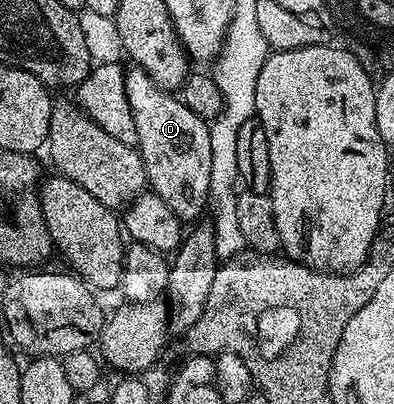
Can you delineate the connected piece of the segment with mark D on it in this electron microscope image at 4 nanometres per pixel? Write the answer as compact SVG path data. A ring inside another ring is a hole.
M138 65L126 70L128 104L132 108L132 120L136 120L138 154L146 169L149 189L172 208L180 220L201 219L202 209L210 201L212 180L212 140L207 119L196 116L192 108L182 103L181 97L163 90Z

